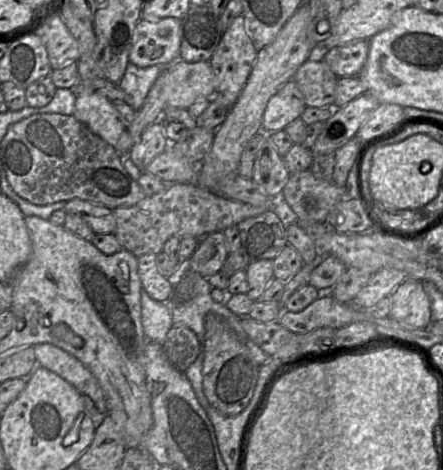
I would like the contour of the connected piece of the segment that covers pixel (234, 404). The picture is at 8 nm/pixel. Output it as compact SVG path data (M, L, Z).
M216 313L204 317L203 392L209 403L227 416L235 416L249 404L259 375L259 365L224 318Z

